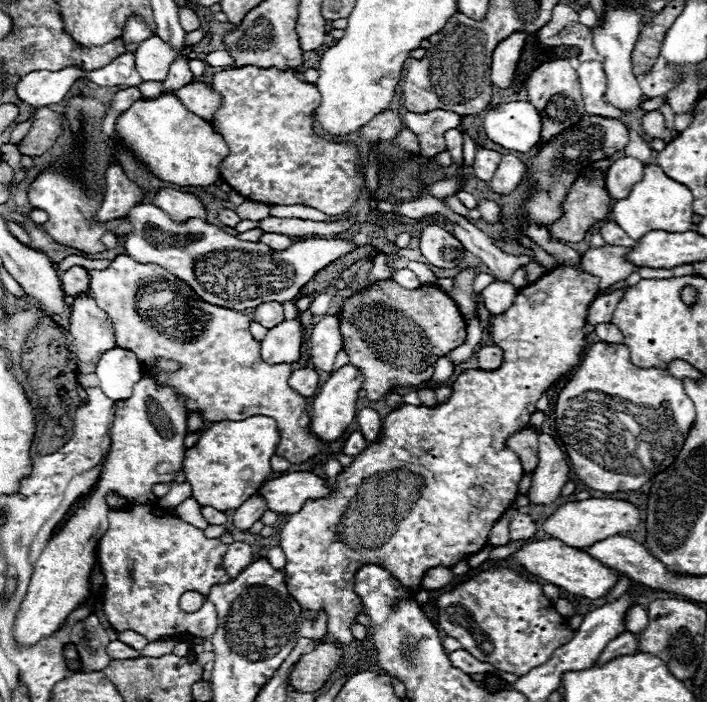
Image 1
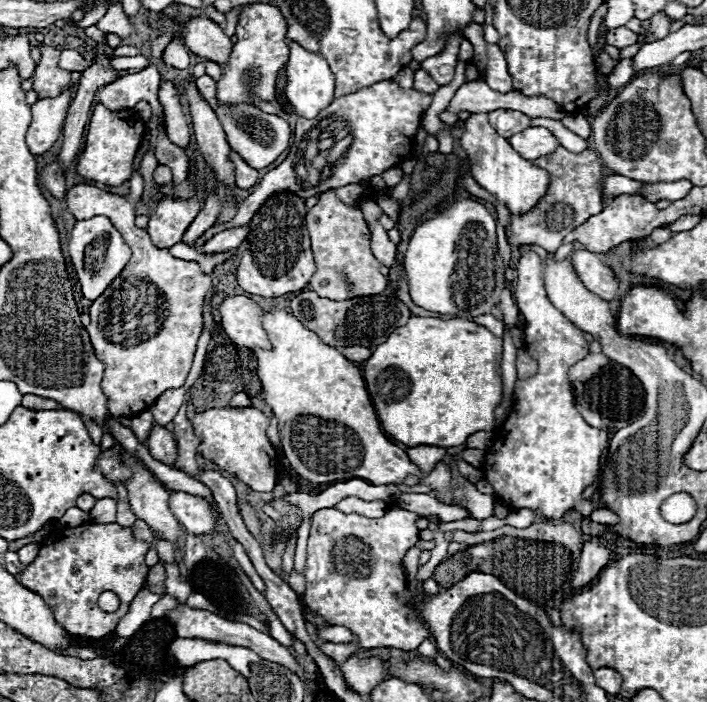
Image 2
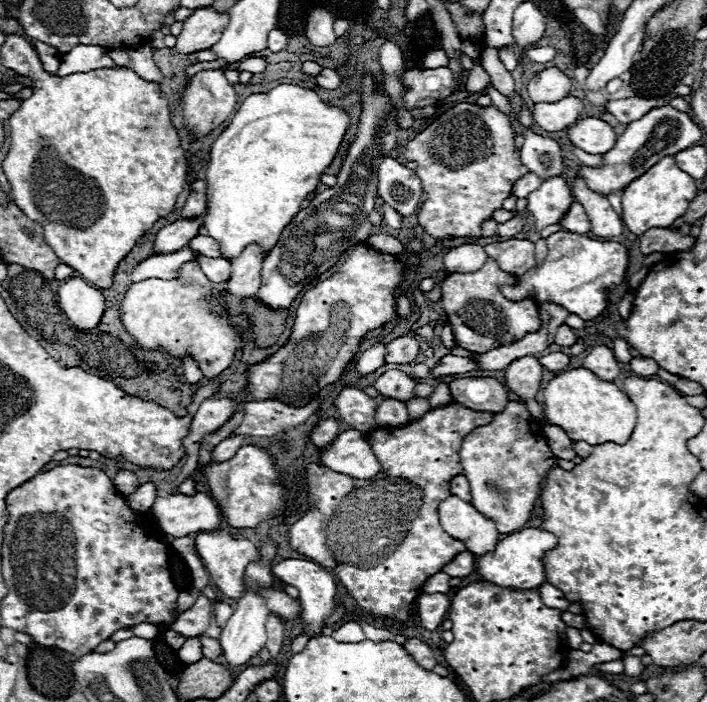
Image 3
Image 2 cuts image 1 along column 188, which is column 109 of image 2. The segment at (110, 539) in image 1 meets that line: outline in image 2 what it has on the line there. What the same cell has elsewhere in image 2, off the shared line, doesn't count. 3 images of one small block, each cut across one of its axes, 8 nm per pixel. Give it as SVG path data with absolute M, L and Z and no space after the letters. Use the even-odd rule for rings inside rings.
M116 522L82 524L50 536L40 548L36 560L20 572L18 580L44 598L56 622L70 634L104 638L116 630L118 620L128 612L130 602L144 588L148 574L148 566L144 564L146 552L148 544L134 540L130 528L122 528ZM106 590L120 598L120 608L116 612L102 612L98 608L98 596Z

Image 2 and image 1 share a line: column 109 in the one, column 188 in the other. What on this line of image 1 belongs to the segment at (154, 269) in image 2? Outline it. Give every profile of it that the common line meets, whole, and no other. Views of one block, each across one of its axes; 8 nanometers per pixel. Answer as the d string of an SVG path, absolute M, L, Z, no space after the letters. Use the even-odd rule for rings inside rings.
M160 188L154 192L152 204L156 204L158 208L164 208L164 212L168 212L168 216L172 216L174 220L186 220L192 216L206 220L206 208L202 200L190 192ZM120 254L112 260L112 264L104 270L88 270L90 278L90 292L92 298L98 302L98 308L104 310L112 322L116 346L132 350L136 358L140 360L142 370L152 368L154 358L170 358L182 364L178 372L172 374L160 374L160 384L174 386L180 394L188 398L188 410L190 412L204 412L206 422L210 420L244 420L248 416L270 416L278 424L280 432L280 444L276 448L276 454L286 458L292 464L302 464L314 458L322 458L325 454L331 454L330 449L324 448L320 440L316 440L308 432L310 414L306 398L294 392L288 386L288 376L294 370L290 364L268 364L260 358L260 342L252 338L248 332L250 318L244 312L220 308L214 304L200 304L200 320L196 320L196 294L176 276L172 276L168 270L156 266L156 264L138 264L130 256Z

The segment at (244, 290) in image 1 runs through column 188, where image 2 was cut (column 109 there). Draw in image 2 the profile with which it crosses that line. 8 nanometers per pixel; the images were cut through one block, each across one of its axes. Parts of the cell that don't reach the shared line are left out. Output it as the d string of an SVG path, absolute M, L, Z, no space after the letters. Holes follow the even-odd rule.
M94 216L90 220L76 222L70 242L68 242L68 252L70 252L70 260L74 264L74 272L78 276L82 294L90 302L94 302L114 282L114 278L120 276L120 272L126 268L126 264L132 256L130 246L124 242L122 234L104 216Z

